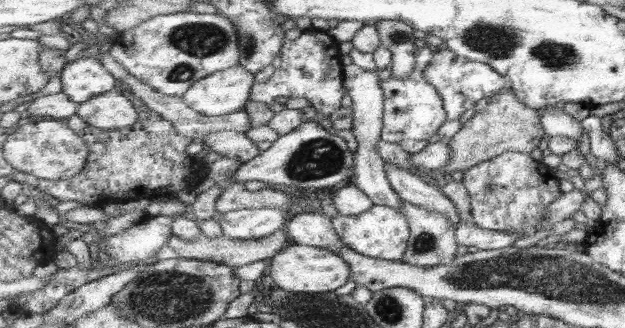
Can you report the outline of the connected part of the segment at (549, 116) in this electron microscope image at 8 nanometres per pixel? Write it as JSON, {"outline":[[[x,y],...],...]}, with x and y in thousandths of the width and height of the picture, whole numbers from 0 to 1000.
{"outline":[[[877,323],[864,335],[866,378],[869,381],[872,412],[880,421],[902,415],[922,427],[922,445],[926,445],[926,427],[936,402],[930,372],[925,372],[918,354],[906,348],[896,329]]]}

